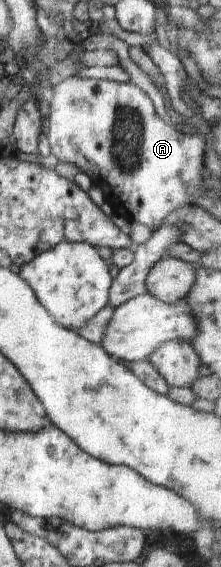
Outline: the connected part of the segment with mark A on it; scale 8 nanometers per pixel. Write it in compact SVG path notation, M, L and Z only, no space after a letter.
M78 75L52 86L53 97L50 101L49 130L47 140L50 154L58 162L75 164L90 178L97 178L95 185L101 184L105 200L112 200L125 208L125 216L139 224L157 230L162 220L175 209L189 205L191 196L205 194L204 170L205 148L204 133L188 135L163 121L147 93L130 82L118 83L107 79L83 78Z

